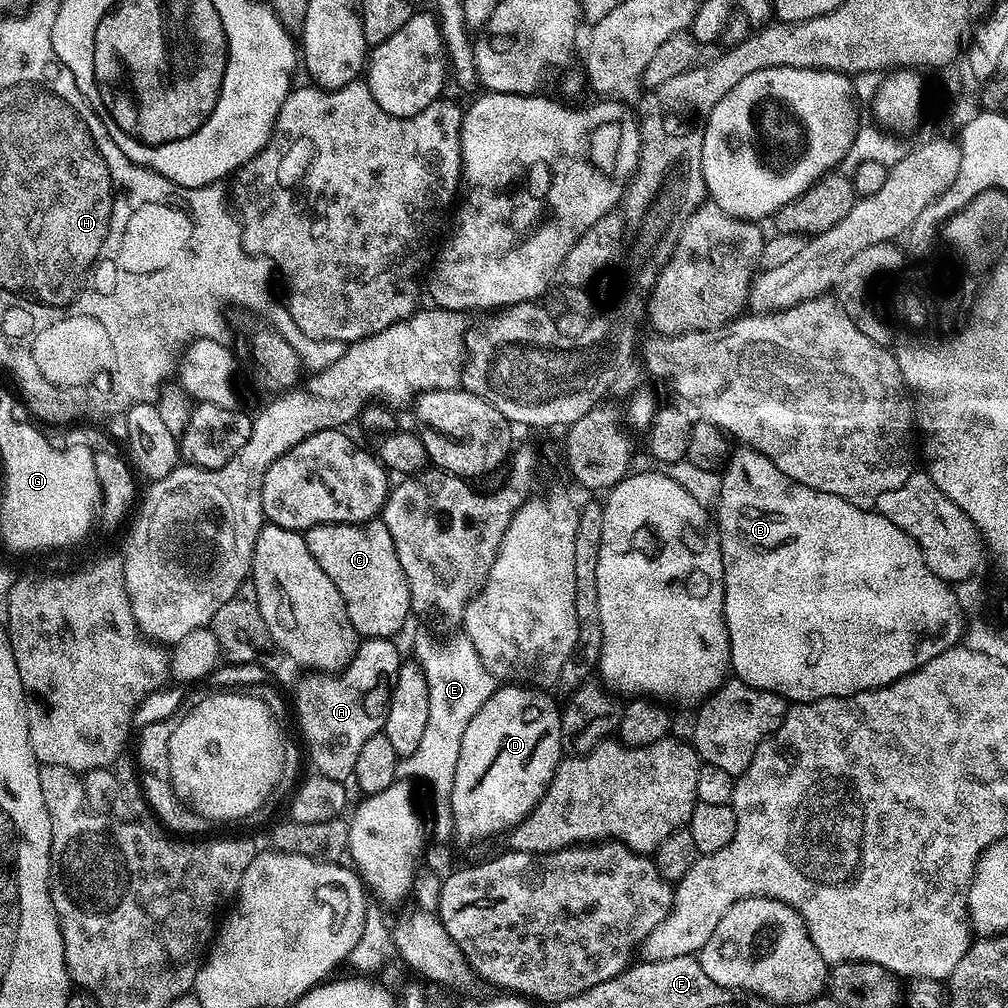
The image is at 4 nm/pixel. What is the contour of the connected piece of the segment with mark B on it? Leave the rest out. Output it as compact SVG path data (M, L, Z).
M747 446L731 449L720 481L722 494L714 509L714 520L720 533L724 567L724 621L728 627L732 651L731 671L735 679L741 680L743 684L778 694L786 702L805 704L831 696L853 696L859 692L885 688L895 680L918 670L948 648L955 648L961 643L966 629L963 608L965 605L956 596L955 587L949 581L938 578L938 574L934 574L934 570L926 566L926 558L914 538L898 530L894 522L890 522L875 510L859 508L838 496L826 496L817 494L813 488L801 488L798 482L784 479L782 473L777 472L762 453Z

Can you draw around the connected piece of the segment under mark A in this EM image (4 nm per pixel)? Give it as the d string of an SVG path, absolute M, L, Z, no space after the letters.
M368 638L357 647L354 658L340 672L304 674L296 684L296 716L300 719L300 732L308 743L312 764L317 773L326 778L347 781L352 776L354 762L358 762L358 750L362 750L370 738L384 731L388 703L392 698L392 683L400 670L402 657L388 638Z

